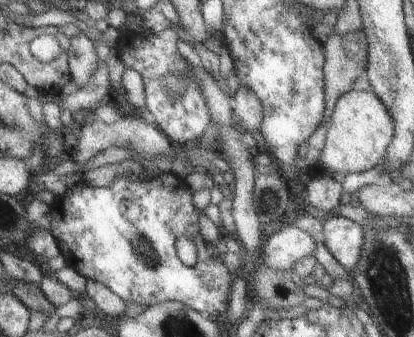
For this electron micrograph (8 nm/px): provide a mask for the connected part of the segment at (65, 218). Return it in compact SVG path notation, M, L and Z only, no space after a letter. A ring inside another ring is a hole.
M125 173L104 187L87 186L82 182L56 197L49 212L49 232L55 238L67 266L87 280L105 284L123 297L127 304L151 307L163 301L179 301L214 318L229 308L233 276L221 259L214 258L213 254L209 256L207 242L200 233L200 217L195 210L197 208L193 204L191 188L182 176L171 173L134 181L130 173ZM183 236L191 237L197 246L196 263L191 266L183 264L183 256L177 252L177 239Z

